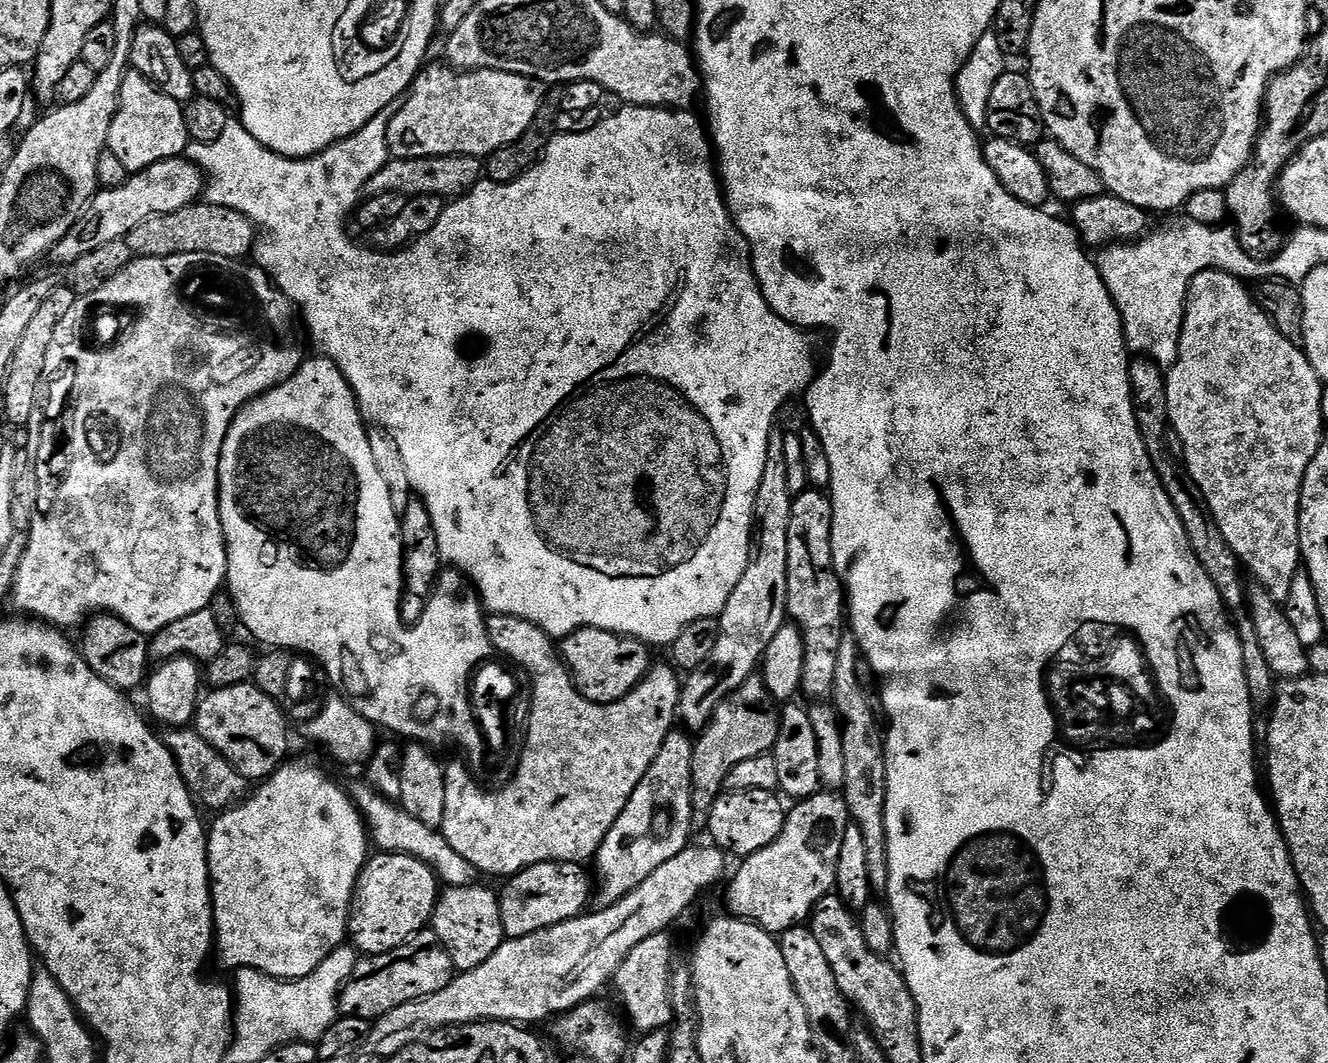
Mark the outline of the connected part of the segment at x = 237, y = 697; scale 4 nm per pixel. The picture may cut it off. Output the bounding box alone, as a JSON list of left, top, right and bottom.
[194,682,289,782]

